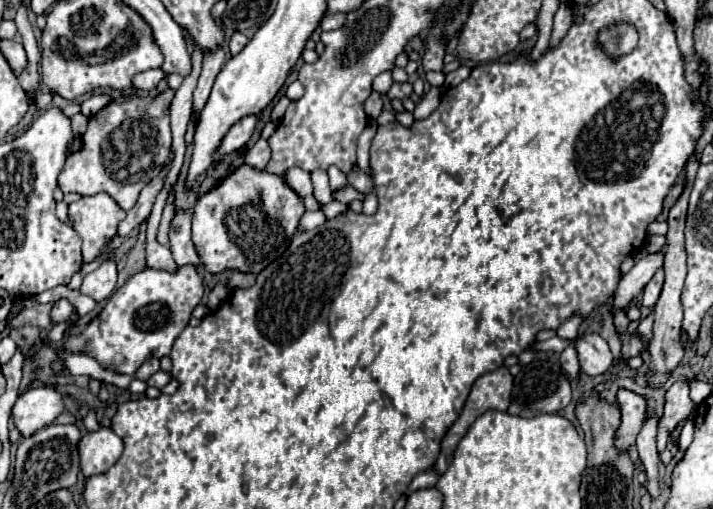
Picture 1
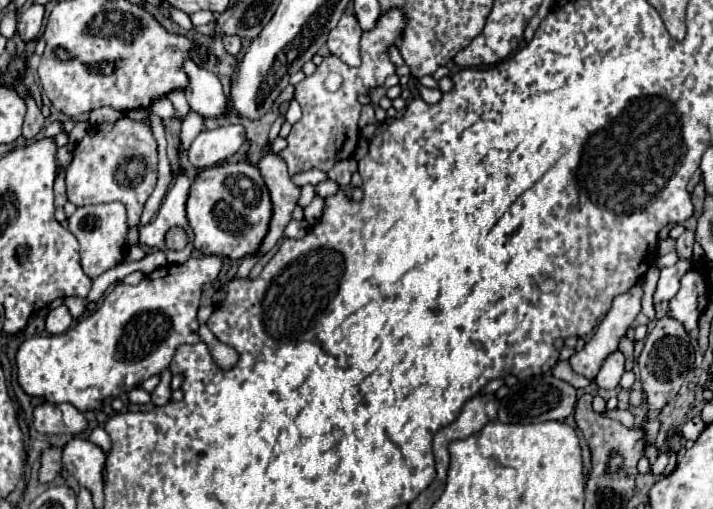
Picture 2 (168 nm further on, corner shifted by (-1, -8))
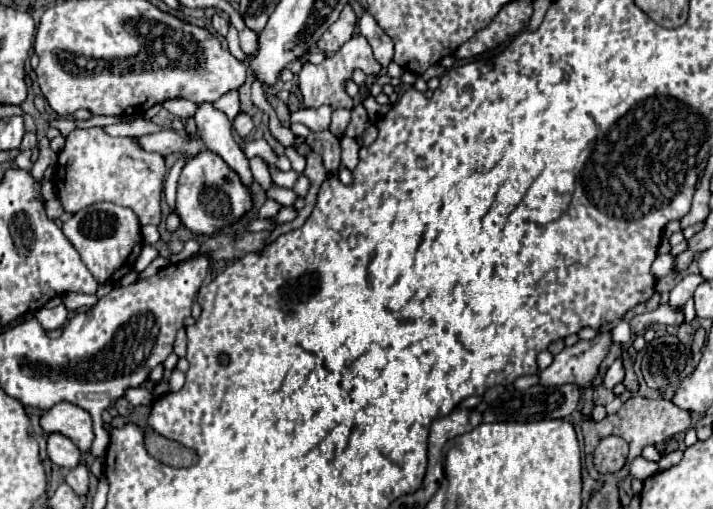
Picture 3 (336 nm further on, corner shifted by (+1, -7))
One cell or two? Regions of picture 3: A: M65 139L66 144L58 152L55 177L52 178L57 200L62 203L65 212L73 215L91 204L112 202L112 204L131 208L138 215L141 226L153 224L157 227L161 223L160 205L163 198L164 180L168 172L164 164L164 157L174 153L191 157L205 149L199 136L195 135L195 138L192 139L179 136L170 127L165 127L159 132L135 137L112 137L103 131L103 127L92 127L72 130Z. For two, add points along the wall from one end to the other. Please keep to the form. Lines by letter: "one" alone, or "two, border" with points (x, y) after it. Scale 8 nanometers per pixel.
A: two, border (133, 137), (134, 141), (144, 150), (159, 153), (163, 157)

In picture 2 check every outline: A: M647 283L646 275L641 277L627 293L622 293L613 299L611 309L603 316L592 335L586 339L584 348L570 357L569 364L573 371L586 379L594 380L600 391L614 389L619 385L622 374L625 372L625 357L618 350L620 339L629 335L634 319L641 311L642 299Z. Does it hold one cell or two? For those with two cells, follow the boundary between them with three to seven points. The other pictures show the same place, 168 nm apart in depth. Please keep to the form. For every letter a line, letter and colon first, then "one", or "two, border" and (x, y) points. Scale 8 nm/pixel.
A: two, border (617, 350), (614, 350), (602, 362), (594, 379)

